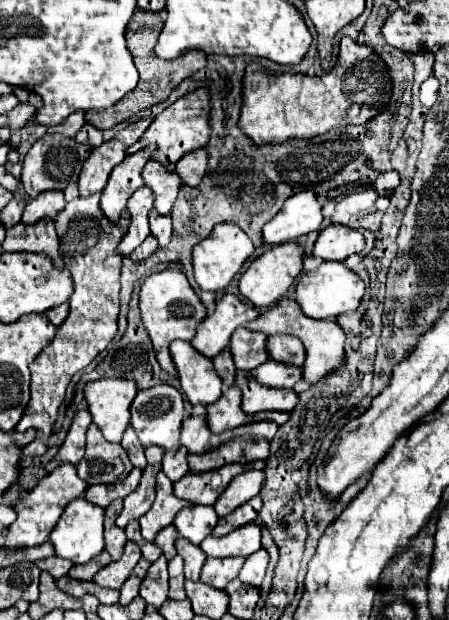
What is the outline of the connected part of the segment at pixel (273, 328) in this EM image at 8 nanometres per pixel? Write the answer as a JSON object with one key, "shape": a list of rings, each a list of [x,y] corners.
{"shape":[[[291,298],[279,300],[271,310],[261,314],[257,320],[249,322],[247,328],[257,330],[257,332],[265,332],[265,334],[293,334],[293,336],[301,338],[303,344],[305,344],[305,350],[307,350],[307,360],[305,360],[305,366],[303,366],[303,378],[309,384],[317,384],[327,374],[335,372],[337,368],[341,368],[345,364],[345,350],[343,350],[345,332],[341,330],[341,326],[333,320],[317,322],[313,318],[307,318],[303,314],[301,306]]]}

